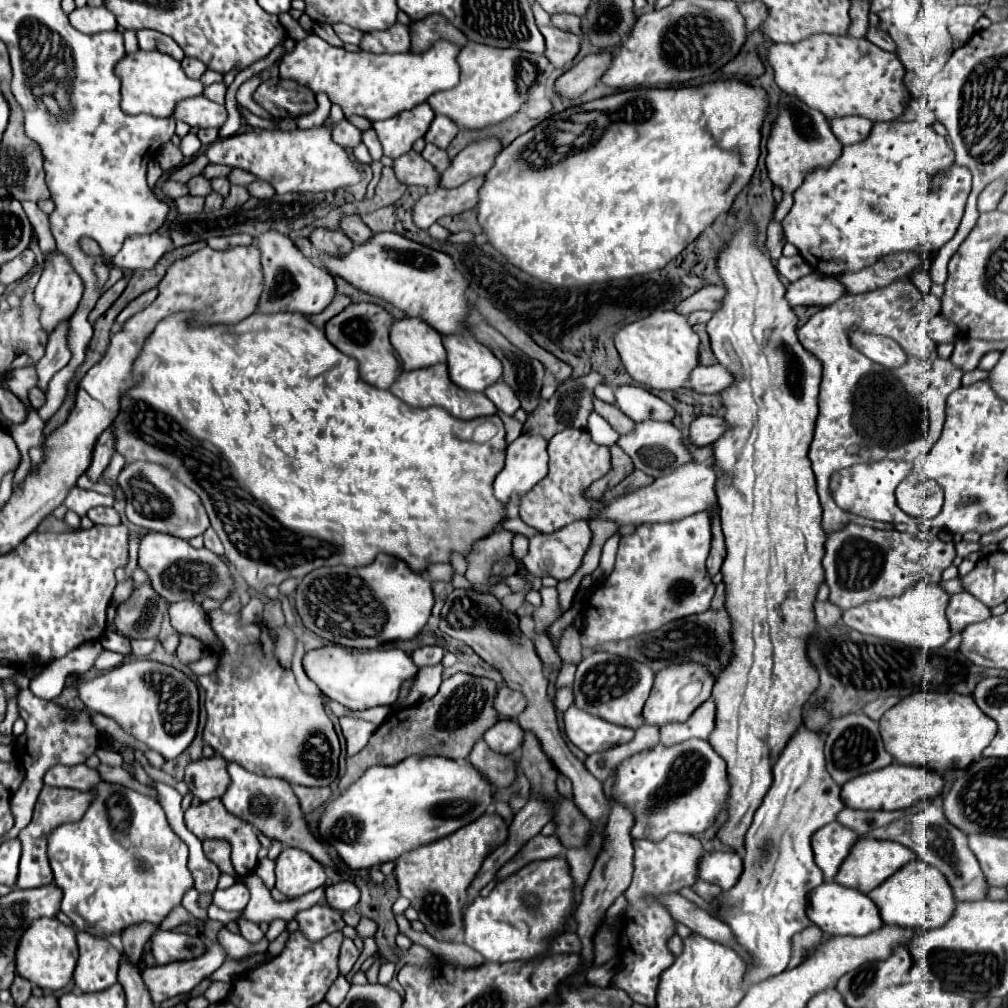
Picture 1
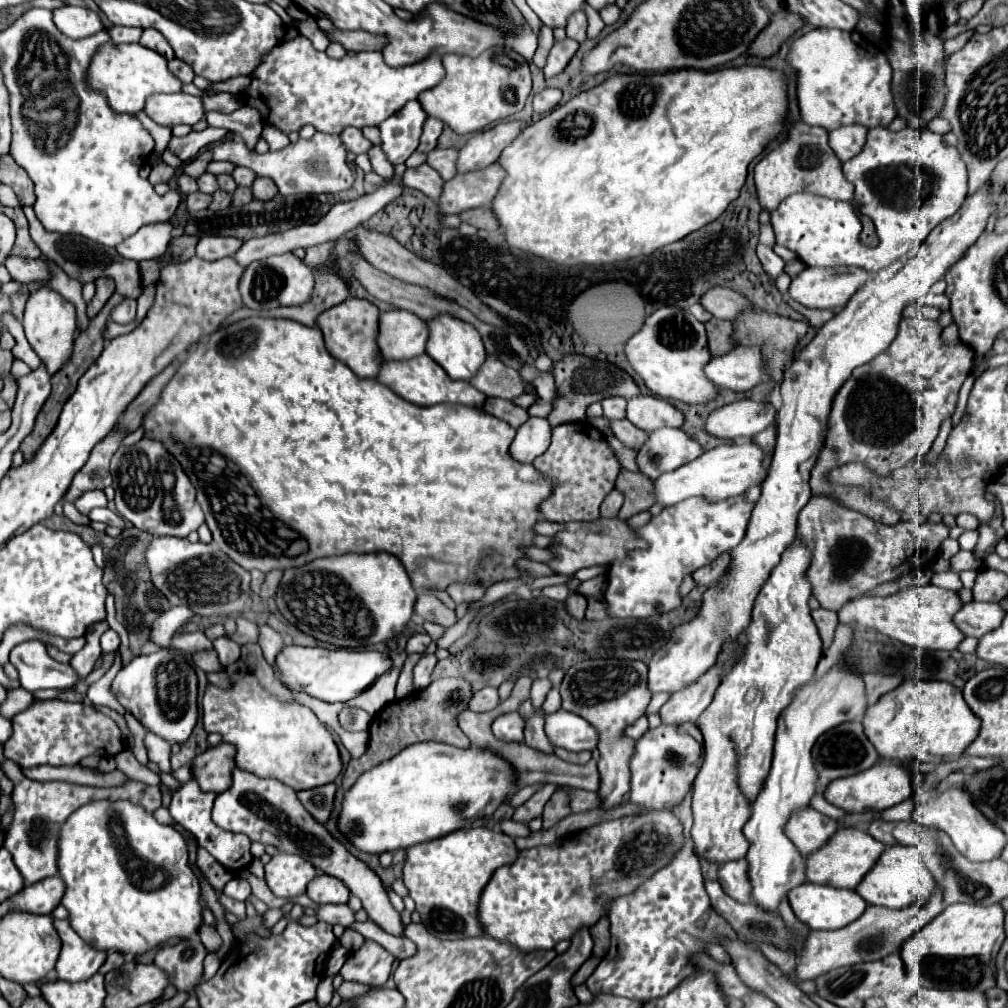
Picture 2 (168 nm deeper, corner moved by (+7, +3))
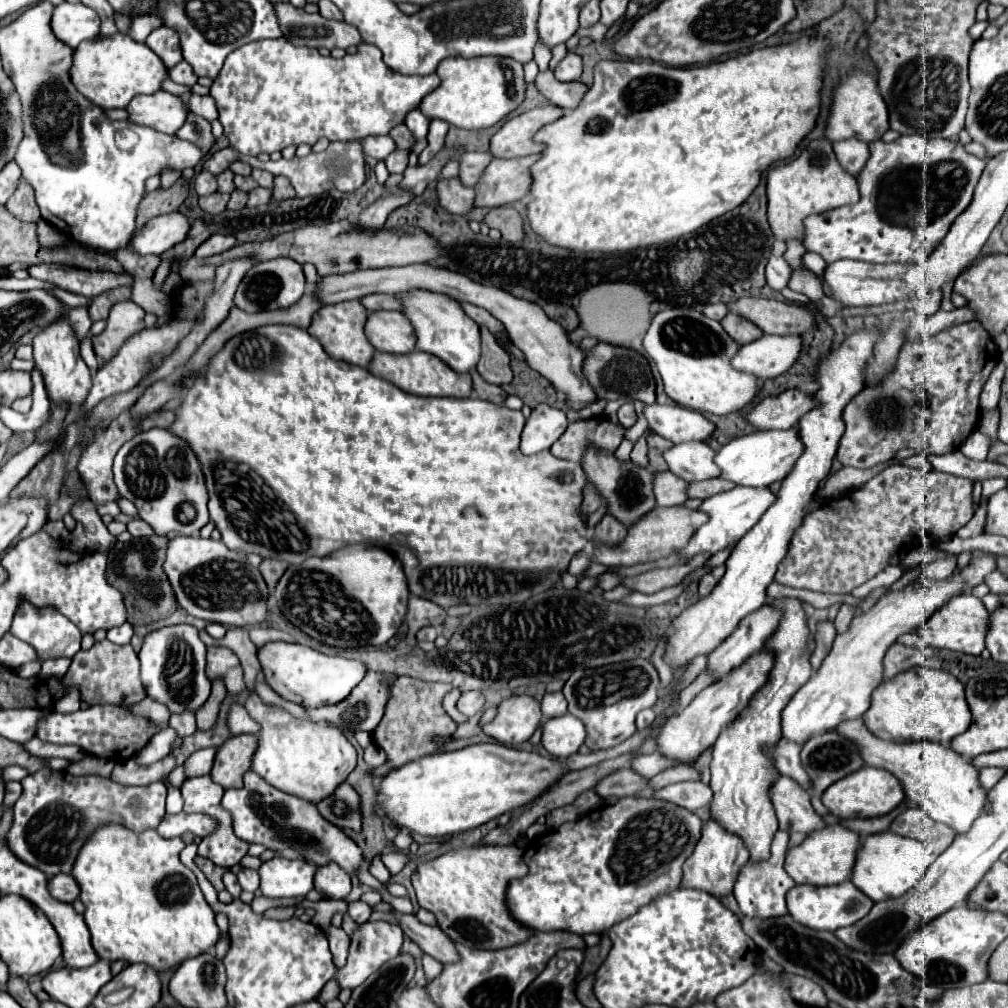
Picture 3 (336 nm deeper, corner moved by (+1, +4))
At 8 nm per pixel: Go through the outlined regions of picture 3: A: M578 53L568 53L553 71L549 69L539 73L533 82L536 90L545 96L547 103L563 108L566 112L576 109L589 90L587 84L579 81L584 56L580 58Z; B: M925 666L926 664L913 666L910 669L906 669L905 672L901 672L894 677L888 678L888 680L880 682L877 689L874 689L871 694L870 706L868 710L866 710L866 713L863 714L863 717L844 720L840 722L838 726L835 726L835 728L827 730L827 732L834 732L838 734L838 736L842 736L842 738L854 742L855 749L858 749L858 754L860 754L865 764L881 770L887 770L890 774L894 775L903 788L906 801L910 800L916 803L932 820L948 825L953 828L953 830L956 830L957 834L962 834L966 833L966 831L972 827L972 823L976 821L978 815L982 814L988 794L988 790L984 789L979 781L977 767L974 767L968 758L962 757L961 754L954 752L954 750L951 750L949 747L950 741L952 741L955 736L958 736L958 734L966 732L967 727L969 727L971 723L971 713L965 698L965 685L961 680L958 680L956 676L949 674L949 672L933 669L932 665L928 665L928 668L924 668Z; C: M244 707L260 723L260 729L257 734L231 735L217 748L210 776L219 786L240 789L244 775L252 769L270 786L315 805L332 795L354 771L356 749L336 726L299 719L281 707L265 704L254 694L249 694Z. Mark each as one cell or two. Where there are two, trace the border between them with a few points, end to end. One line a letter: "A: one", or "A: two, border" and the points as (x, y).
A: two, border (553, 71), (553, 75), (560, 81), (578, 81)
B: two, border (863, 717), (864, 724), (882, 739), (892, 741), (926, 739), (938, 741), (948, 747)
C: two, border (257, 734), (257, 747), (251, 759), (251, 768)

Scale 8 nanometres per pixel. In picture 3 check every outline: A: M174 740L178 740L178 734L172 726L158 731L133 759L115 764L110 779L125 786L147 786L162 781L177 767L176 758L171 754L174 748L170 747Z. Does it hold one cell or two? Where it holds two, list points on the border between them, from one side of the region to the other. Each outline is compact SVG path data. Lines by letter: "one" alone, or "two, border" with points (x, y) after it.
A: two, border (170, 753), (145, 765), (138, 764), (132, 759)

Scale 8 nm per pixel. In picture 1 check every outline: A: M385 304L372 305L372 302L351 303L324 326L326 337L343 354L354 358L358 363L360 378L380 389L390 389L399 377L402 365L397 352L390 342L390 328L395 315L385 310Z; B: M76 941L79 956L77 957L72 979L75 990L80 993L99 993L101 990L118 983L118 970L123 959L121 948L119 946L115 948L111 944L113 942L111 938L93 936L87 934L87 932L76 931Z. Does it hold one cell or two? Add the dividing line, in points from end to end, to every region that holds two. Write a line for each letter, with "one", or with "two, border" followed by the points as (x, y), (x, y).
A: one
B: one

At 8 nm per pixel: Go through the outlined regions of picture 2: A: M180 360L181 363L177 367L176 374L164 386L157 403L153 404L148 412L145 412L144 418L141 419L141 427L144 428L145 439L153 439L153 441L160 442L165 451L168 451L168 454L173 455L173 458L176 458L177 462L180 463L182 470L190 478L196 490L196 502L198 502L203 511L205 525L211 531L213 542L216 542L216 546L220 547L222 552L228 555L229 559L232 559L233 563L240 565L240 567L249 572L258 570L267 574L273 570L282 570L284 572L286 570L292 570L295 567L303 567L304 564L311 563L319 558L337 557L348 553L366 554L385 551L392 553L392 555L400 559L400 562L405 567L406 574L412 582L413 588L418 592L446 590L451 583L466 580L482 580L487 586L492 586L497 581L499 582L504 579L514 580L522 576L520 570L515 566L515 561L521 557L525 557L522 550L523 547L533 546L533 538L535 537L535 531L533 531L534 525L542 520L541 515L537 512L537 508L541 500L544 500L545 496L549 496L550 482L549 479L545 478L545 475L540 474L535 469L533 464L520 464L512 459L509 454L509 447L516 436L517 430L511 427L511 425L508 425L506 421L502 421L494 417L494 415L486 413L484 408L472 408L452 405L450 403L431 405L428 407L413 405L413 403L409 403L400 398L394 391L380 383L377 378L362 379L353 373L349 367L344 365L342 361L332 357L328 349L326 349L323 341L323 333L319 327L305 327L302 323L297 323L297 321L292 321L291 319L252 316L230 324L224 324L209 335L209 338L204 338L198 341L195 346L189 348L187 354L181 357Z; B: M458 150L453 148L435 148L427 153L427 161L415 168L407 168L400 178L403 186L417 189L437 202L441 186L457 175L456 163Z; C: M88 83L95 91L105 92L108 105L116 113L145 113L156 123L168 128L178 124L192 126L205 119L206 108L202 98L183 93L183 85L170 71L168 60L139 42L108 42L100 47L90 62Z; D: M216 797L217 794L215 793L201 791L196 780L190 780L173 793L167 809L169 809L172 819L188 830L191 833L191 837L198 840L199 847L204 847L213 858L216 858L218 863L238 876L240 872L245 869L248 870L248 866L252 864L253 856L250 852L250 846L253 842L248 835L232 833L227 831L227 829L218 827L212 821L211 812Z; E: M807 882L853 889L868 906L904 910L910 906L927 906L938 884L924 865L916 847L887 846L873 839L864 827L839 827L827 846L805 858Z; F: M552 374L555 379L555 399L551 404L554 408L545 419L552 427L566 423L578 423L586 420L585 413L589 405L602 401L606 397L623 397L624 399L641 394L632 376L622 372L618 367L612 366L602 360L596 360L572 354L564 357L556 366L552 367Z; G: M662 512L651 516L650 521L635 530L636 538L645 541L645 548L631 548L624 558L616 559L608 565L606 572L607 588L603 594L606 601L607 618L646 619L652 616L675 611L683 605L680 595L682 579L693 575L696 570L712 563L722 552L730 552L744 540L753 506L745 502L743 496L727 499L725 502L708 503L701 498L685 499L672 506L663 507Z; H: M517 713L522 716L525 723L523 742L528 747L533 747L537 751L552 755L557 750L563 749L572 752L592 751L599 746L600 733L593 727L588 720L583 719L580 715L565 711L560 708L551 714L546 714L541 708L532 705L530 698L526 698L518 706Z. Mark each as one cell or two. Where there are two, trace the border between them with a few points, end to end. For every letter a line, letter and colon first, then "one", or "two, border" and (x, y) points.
A: one
B: two, border (425, 162), (436, 171), (445, 180)
C: two, border (181, 92), (154, 93), (146, 101), (146, 105), (143, 108), (144, 112)
D: one
E: two, border (887, 846), (886, 850), (861, 879), (855, 889)
F: one
G: one
H: two, border (547, 714), (544, 717), (545, 734), (556, 750)

